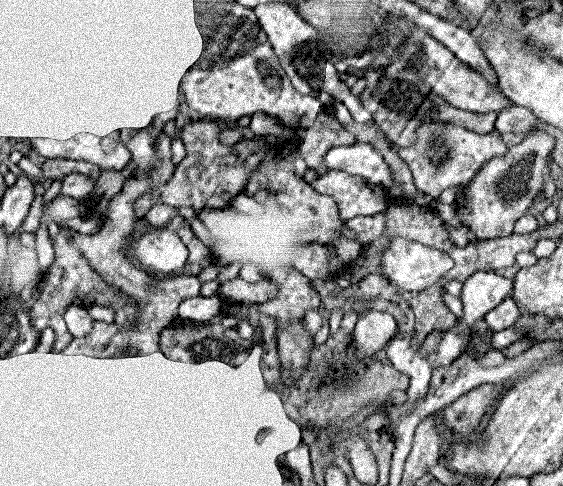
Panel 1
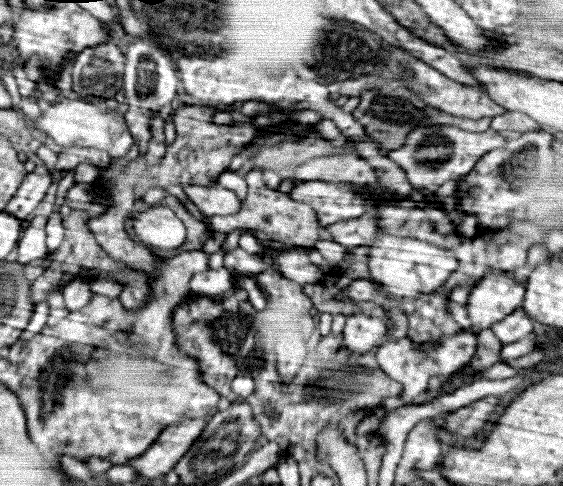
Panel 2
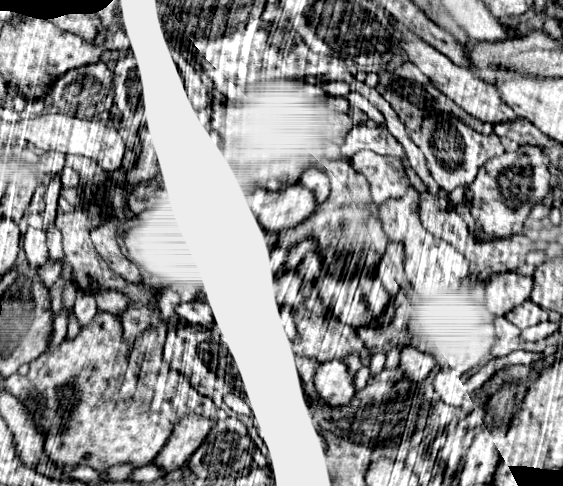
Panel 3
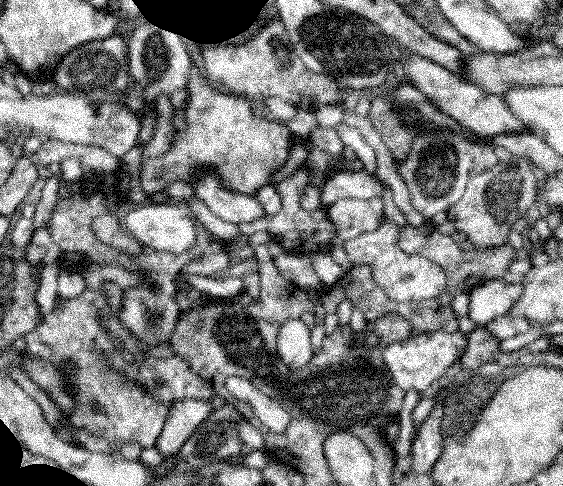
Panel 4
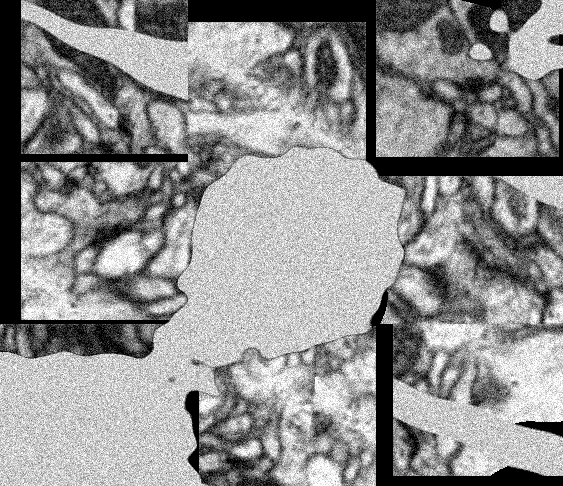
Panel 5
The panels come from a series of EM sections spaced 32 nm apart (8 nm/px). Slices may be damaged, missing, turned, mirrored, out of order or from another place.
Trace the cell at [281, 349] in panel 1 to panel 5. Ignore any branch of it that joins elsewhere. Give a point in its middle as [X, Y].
[326, 476]

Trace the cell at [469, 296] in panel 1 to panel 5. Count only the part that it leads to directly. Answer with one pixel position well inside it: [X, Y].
[126, 251]

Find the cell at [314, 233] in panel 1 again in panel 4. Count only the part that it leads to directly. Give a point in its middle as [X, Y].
[302, 232]

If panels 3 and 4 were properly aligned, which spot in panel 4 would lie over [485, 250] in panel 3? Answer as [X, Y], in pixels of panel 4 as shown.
[469, 261]

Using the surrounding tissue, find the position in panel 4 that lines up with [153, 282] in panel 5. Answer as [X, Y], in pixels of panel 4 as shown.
[513, 322]

